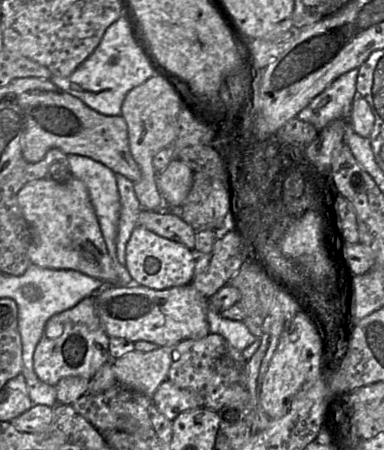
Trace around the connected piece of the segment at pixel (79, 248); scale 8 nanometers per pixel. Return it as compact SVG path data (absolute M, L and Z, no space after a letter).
M72 177L64 183L40 179L27 183L17 194L19 206L31 232L28 256L37 266L49 269L75 270L104 282L105 286L117 286L118 277L112 258L100 229L100 225L85 184Z

